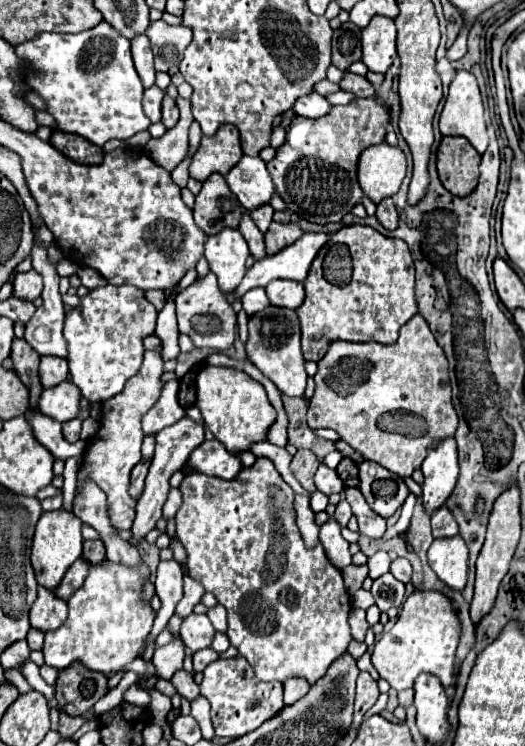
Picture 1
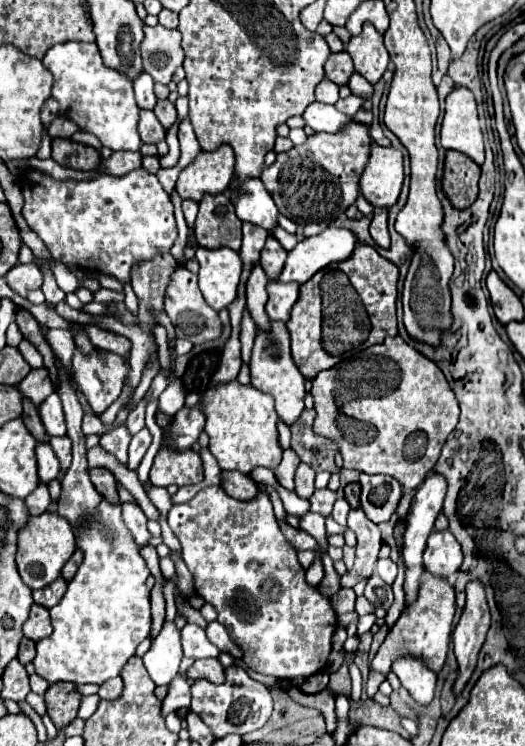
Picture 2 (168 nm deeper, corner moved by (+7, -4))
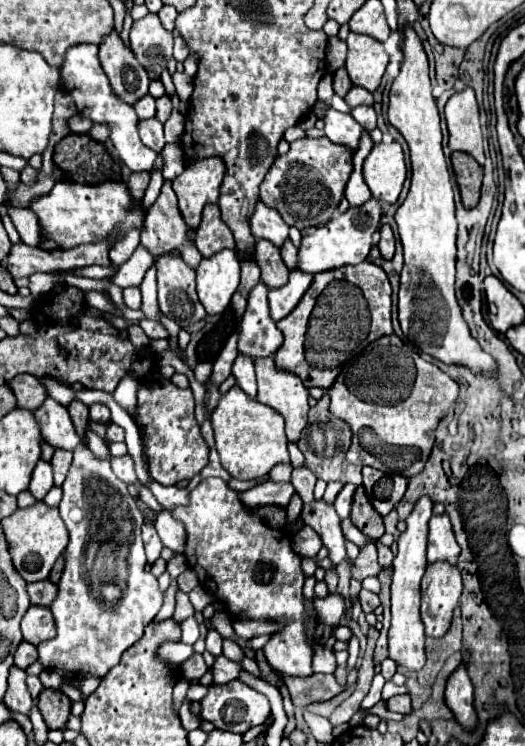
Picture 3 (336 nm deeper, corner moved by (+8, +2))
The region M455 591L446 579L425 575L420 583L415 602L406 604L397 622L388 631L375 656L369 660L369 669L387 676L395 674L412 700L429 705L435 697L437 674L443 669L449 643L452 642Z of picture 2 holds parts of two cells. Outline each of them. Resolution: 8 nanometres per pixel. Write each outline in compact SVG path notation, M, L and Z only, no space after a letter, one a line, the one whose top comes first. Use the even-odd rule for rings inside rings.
M425 575L420 583L415 602L406 604L397 622L388 631L375 656L369 660L369 669L387 676L392 673L396 659L405 655L421 659L425 665L438 674L445 663L449 643L452 642L453 616L455 615L455 591L446 579Z
M405 655L396 659L392 673L411 694L412 700L421 705L429 705L435 697L437 674L430 671L421 659Z

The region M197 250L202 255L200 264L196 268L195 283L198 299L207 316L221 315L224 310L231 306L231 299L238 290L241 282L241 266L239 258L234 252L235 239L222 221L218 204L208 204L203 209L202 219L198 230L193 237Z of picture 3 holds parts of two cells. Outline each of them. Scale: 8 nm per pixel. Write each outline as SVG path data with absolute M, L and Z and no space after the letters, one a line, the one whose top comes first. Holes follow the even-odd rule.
M208 204L203 209L200 226L193 241L202 258L210 257L223 249L234 249L235 239L232 231L221 219L218 204Z
M231 249L200 260L195 270L195 283L207 316L221 315L231 306L232 296L241 282L240 268L239 258Z

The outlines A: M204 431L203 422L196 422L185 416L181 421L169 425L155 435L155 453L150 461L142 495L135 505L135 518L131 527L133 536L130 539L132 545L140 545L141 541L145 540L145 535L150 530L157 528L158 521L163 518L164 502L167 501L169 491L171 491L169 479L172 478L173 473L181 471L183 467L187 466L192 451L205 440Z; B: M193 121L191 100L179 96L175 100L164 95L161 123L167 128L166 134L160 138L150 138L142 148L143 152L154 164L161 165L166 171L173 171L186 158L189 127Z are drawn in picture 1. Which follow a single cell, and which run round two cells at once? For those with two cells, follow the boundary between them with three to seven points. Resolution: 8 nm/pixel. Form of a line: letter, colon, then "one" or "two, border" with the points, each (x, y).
A: one
B: two, border (175, 100), (178, 109), (178, 119), (167, 129)

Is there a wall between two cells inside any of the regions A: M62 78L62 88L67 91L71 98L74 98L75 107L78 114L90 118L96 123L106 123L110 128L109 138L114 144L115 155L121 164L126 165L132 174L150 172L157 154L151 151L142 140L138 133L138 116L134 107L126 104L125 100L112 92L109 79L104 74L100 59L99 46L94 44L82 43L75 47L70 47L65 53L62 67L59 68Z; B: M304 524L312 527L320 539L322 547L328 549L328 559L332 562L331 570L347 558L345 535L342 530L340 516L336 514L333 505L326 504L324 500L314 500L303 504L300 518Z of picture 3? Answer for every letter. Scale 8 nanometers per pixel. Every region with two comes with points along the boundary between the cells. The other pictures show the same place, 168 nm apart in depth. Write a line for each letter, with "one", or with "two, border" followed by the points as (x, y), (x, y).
A: one
B: one

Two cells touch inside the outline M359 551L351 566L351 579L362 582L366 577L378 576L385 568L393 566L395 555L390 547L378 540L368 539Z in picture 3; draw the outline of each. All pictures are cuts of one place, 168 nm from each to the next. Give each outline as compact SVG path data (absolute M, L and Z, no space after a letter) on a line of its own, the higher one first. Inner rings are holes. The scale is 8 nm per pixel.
M368 539L366 546L359 551L351 566L351 579L362 582L366 577L380 575L384 568L379 566L375 540Z
M375 540L375 547L377 550L379 566L382 566L384 569L393 566L393 559L395 555L393 555L390 547L383 545L378 540Z

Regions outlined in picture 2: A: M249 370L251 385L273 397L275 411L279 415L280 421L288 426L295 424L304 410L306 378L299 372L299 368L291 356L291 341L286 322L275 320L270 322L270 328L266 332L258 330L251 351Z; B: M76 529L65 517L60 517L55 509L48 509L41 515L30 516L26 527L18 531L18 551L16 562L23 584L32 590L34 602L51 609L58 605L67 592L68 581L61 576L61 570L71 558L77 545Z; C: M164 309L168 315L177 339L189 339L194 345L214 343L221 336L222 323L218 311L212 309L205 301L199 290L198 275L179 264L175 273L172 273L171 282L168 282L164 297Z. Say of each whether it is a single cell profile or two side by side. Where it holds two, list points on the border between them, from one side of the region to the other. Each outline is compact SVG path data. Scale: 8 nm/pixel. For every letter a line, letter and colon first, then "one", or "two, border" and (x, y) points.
A: one
B: two, border (60, 576), (42, 588), (32, 590)
C: one

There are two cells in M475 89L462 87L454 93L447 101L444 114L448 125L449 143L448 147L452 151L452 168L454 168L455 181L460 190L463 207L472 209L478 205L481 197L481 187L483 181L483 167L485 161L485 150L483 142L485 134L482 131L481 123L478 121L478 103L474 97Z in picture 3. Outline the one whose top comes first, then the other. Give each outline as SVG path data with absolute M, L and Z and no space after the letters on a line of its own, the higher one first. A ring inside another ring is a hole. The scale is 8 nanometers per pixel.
M462 87L447 101L444 114L448 125L449 143L452 152L471 155L472 158L484 165L485 150L483 142L485 134L478 121L478 103L474 97L475 89Z
M453 152L451 159L463 207L472 209L478 205L481 197L483 167L467 153Z

